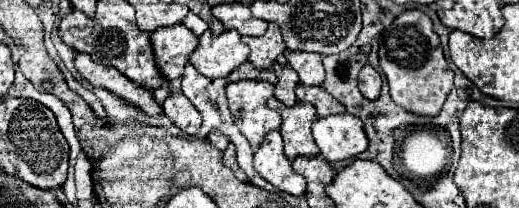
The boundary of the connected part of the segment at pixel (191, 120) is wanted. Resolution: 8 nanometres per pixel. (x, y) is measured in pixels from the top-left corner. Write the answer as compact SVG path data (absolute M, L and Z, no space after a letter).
M174 93L168 95L166 101L162 103L164 113L188 135L196 135L202 123L202 117L198 113L198 109L188 101L188 97L184 97L184 93Z

